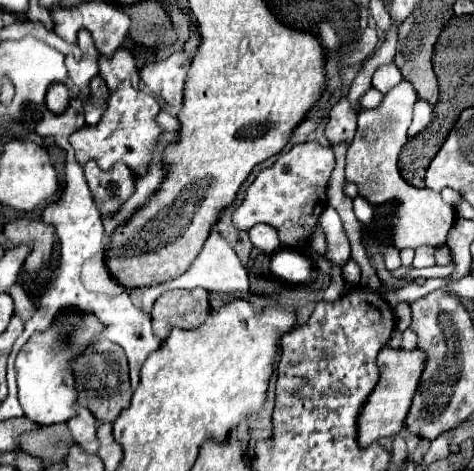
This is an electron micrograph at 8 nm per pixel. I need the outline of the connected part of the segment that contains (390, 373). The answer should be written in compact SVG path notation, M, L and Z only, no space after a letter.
M386 345L378 353L378 369L380 369L380 379L376 383L376 389L368 395L358 417L358 445L362 449L372 445L374 441L380 441L382 437L394 437L396 433L402 431L404 417L412 401L412 393L416 391L416 385L420 379L420 369L424 369L422 353L420 349L400 351Z

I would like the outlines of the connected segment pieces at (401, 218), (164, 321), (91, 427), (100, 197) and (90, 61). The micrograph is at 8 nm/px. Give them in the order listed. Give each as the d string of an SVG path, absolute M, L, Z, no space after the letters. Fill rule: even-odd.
M400 81L384 95L382 103L376 109L358 113L358 131L354 143L346 153L346 179L358 185L360 195L373 206L386 203L396 205L392 216L387 217L385 227L392 237L392 245L398 251L406 247L418 249L422 245L440 247L446 243L446 235L454 225L454 209L446 205L438 193L408 185L398 171L398 155L404 143L408 141L406 131L412 123L414 103L416 103L414 87L408 81ZM384 193L389 193L388 201Z
M174 289L162 293L152 309L154 335L164 341L174 327L194 329L200 327L210 313L208 293L204 289Z
M76 407L76 415L66 421L74 443L84 449L84 453L94 455L98 451L98 439L96 439L96 419L92 413L84 407Z
M88 161L84 165L86 181L96 197L96 205L100 205L102 213L114 213L120 203L132 195L134 191L134 175L122 163L114 163L112 169L100 169L96 161Z
M88 29L78 31L78 41L76 43L82 51L82 57L80 59L66 57L66 67L68 67L70 79L78 87L80 95L88 97L88 81L94 75L98 75L98 53L96 53L96 47L92 45L92 35L88 33Z

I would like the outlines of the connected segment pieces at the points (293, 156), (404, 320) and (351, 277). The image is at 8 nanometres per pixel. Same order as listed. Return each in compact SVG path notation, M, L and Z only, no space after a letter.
M318 141L294 145L288 153L280 155L272 167L258 173L242 205L234 213L236 227L248 231L256 223L268 223L278 231L284 247L300 247L302 251L310 251L310 237L318 227L318 217L328 207L326 189L332 169L334 151L330 147L322 147Z
M400 303L396 309L394 309L394 317L396 317L396 329L400 333L404 333L408 327L410 327L410 305L408 303Z
M350 259L350 261L342 268L342 272L345 281L355 285L360 283L361 268L353 259Z

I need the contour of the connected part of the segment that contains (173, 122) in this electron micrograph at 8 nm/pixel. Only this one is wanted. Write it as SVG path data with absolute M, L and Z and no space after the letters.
M160 111L160 115L156 117L156 123L160 125L160 129L164 129L164 131L172 131L172 133L176 133L178 131L178 119L176 117L172 117L172 115L168 115L166 111Z

